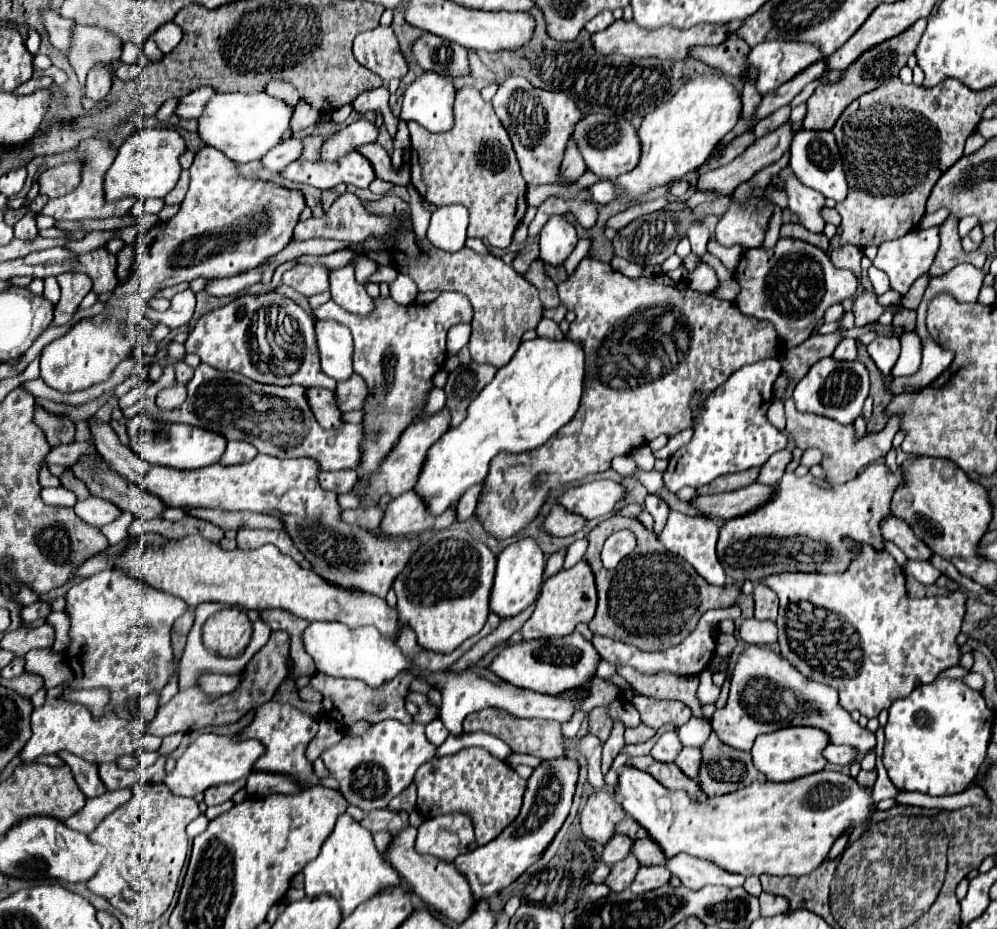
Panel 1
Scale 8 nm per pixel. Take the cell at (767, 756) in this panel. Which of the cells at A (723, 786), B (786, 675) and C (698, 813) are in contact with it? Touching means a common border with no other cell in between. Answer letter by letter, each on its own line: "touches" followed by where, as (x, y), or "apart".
A: touches (756, 767)
B: touches (792, 726)
C: touches (795, 778)

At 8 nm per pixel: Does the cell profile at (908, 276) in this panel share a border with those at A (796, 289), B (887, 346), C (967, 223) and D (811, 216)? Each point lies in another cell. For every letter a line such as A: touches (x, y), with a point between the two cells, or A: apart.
A: apart
B: apart
C: apart
D: apart

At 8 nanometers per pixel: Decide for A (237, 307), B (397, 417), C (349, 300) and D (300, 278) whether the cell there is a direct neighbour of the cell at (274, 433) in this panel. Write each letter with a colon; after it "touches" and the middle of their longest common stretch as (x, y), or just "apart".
A: touches (250, 378)
B: touches (359, 445)
C: apart
D: apart

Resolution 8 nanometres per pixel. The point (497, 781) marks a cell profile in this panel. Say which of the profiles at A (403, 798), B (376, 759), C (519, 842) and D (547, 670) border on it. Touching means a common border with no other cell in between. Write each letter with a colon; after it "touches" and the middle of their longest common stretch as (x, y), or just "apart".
A: touches (417, 794)
B: touches (420, 766)
C: touches (512, 821)
D: apart

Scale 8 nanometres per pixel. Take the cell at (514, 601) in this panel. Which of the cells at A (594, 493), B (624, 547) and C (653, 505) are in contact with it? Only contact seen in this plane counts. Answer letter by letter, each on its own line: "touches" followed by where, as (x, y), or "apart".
A: apart
B: apart
C: apart

